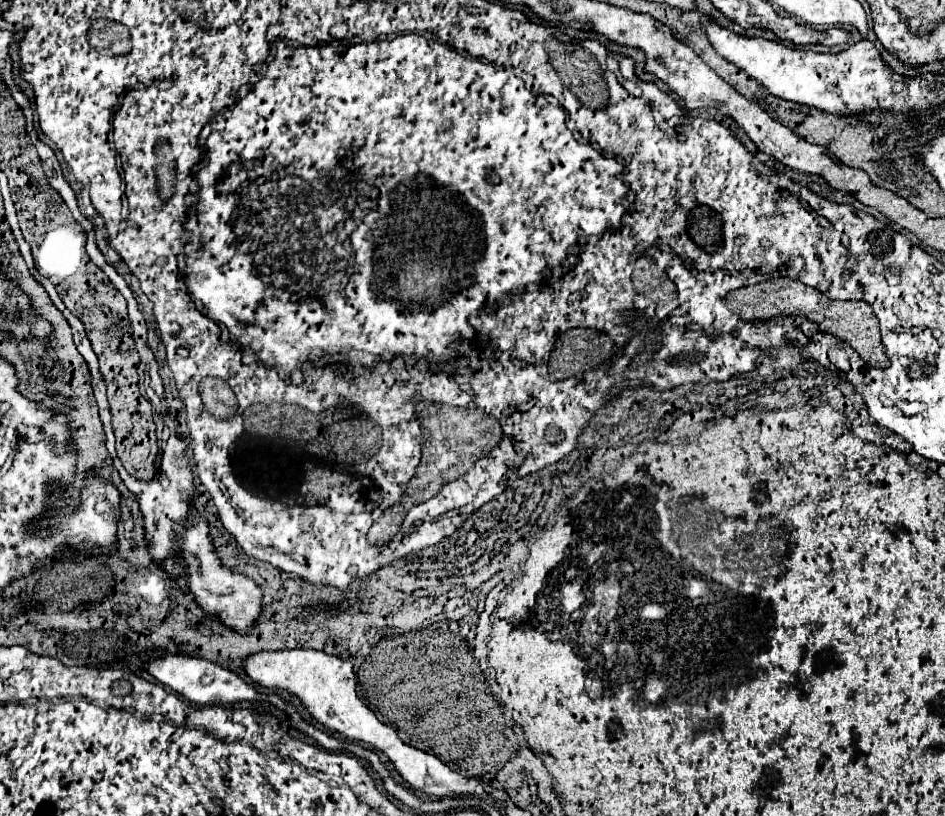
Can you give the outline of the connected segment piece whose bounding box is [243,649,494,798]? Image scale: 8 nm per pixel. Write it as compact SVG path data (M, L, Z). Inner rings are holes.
M285 649L285 651L261 651L255 655L249 655L243 661L243 669L261 687L269 687L269 689L279 687L297 695L303 701L303 705L309 709L309 713L331 731L337 731L343 737L357 739L375 749L381 749L381 753L389 757L389 761L395 765L395 769L409 783L411 789L421 791L429 797L445 797L449 793L455 793L455 795L489 795L494 798L491 793L482 793L482 783L485 782L477 778L461 777L459 773L443 765L435 755L429 755L425 751L413 749L411 745L405 745L391 727L381 723L375 717L375 713L355 695L357 683L355 683L351 661L345 661L335 655L327 655L323 651L313 651L313 649L301 649L301 651Z

